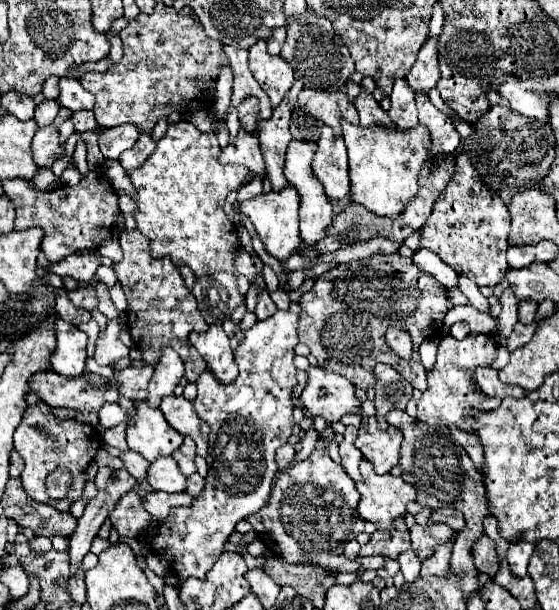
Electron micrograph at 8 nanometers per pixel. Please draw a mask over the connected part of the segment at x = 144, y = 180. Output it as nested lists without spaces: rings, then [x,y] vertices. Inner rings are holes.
[[[190,121],[172,123],[166,135],[158,141],[156,151],[142,163],[142,167],[136,167],[130,171],[130,179],[138,191],[138,199],[136,199],[138,213],[134,215],[134,219],[138,223],[138,231],[148,239],[150,253],[154,257],[170,255],[176,267],[188,265],[196,277],[212,275],[218,271],[234,273],[240,295],[246,295],[250,283],[234,267],[234,253],[240,249],[240,239],[238,239],[234,223],[226,217],[222,207],[228,193],[238,189],[246,181],[250,171],[238,165],[220,165],[218,157],[220,157],[220,145],[214,133],[202,133]]]

